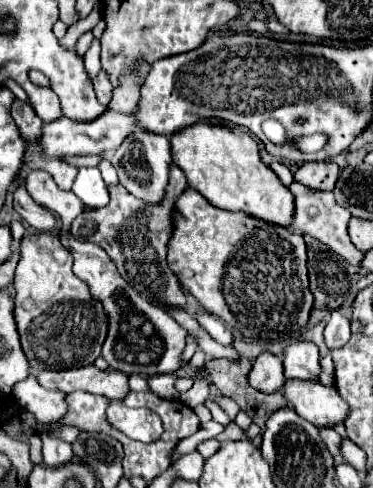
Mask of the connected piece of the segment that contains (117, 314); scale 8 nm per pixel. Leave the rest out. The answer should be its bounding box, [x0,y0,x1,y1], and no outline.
[60,231,184,377]

